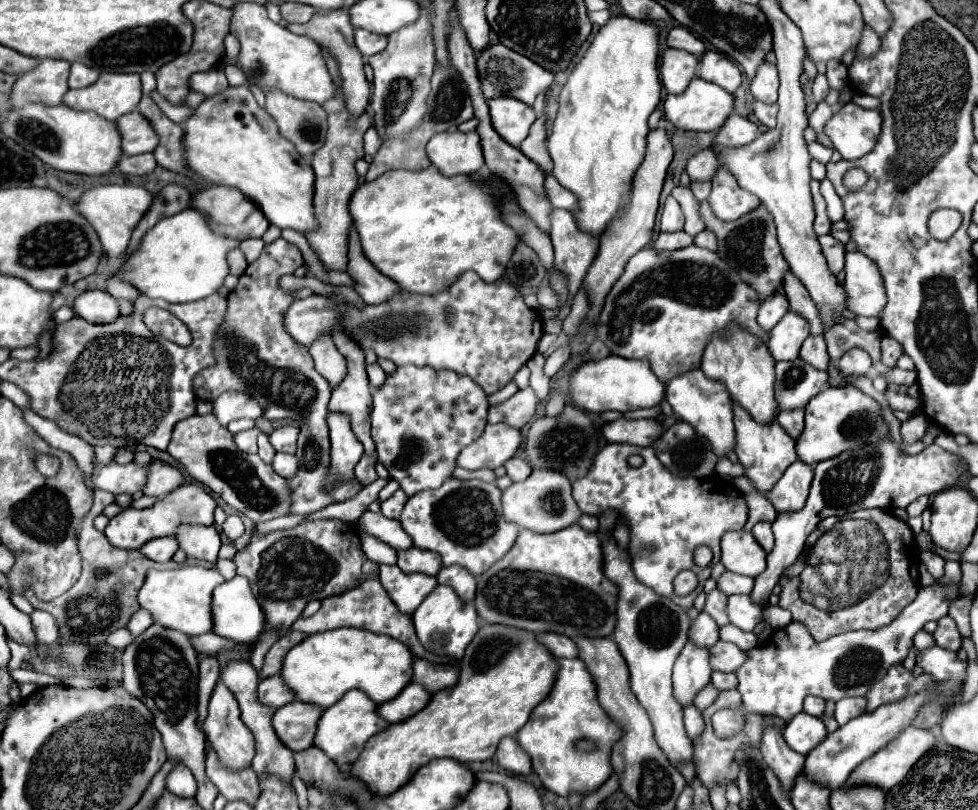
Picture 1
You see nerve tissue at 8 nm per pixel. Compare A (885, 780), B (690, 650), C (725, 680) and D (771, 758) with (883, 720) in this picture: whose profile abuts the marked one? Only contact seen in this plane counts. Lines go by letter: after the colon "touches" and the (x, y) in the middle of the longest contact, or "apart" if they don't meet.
A: touches (873, 753)
B: apart
C: apart
D: touches (802, 766)

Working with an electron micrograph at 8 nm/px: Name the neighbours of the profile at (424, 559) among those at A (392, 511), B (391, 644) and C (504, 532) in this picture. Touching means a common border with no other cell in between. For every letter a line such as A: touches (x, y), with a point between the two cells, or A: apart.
A: apart
B: apart
C: touches (431, 551)

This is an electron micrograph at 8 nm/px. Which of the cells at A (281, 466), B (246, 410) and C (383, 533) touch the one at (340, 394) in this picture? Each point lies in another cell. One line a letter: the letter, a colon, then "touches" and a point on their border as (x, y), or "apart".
A: apart
B: apart
C: apart

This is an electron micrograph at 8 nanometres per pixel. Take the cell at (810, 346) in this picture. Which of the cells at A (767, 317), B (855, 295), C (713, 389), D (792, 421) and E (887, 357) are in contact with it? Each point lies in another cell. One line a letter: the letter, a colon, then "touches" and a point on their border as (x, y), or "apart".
A: apart
B: apart
C: apart
D: apart
E: apart

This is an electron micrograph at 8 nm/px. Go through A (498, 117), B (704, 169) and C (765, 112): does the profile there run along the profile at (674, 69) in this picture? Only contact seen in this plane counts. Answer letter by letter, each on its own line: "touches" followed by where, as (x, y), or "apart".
A: apart
B: apart
C: apart

